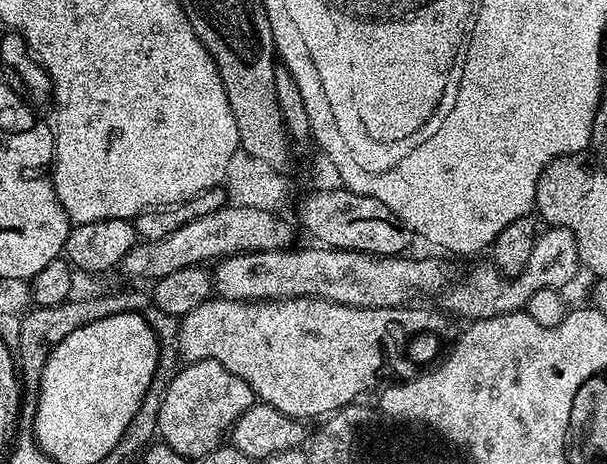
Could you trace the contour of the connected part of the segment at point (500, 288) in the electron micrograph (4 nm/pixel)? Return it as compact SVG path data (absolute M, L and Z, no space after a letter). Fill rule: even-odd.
M554 226L544 231L536 239L536 250L530 256L530 264L526 264L526 268L522 268L522 272L518 272L518 276L506 278L500 273L497 266L492 265L491 261L484 260L480 262L460 283L449 285L446 293L443 295L443 309L449 315L457 314L460 318L468 318L469 323L477 322L483 318L490 316L502 316L503 314L514 314L523 311L527 307L530 296L534 296L534 292L538 292L538 288L554 288L563 291L564 286L568 286L576 278L576 273L581 273L582 267L580 257L578 256L578 244L574 240L574 236L566 228Z

